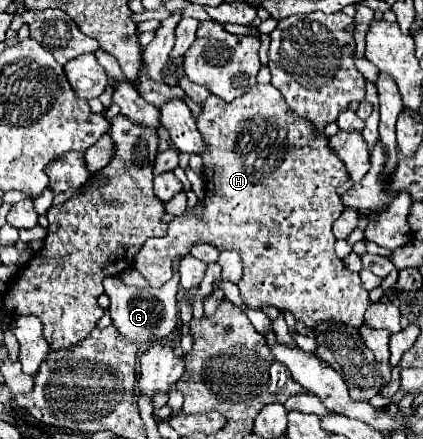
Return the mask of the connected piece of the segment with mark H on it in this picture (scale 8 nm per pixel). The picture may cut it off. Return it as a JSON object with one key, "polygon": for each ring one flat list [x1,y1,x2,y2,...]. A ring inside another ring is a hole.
{"polygon":[[256,83,246,95,234,99,232,103,224,103,224,101,218,99,216,95,210,95,210,97,202,103,202,113,198,115,196,125,198,125,198,131,200,131,204,143,208,145,208,151,204,151,204,153,200,155,202,161,204,161,204,165,202,165,202,181,204,181,204,211,202,211,202,217,198,219,198,217,194,215,194,209,190,209,190,207,186,209,184,215,174,217,172,223,168,225,168,233,166,233,164,237,148,239,148,241,142,245,142,249,140,249,140,251,136,253,136,257,134,257,134,269,136,269,142,277,146,277,146,281,148,281,152,287,162,287,162,285,173,276,174,260,177,257,184,258,187,256,195,243,208,243,208,245,212,245,212,247,216,247,216,249,234,249,234,251,240,253,242,263,244,263,244,277,242,277,242,281,238,283,238,287,240,287,242,299,246,301,246,305,248,305,250,309,258,309,262,303,272,305,272,307,278,307,278,309,282,309,282,311,284,311,284,307,288,307,288,311,294,313,296,321,304,323,308,329,312,329,314,325,318,325,318,323,322,323,322,321,328,321,328,319,342,321,342,323,346,323,346,325,350,325,350,327,354,327,354,329,360,329,360,327,364,325,364,311,366,311,368,305,370,305,368,291,362,287,360,275,348,271,346,265,342,263,342,259,338,259,338,255,334,253,336,237,334,237,334,233,332,233,332,223,334,223,334,219,338,219,338,217,342,215,342,211,344,211,344,205,342,205,342,201,340,201,336,189,338,189,338,185,346,183,350,177,348,177,348,171,346,171,342,159,336,155,334,149,330,149,328,137,326,137,324,133,318,133,316,127,314,127,308,119,302,119,300,115,292,113,292,111,288,109,288,105,286,105,282,93,280,93,274,85,260,85,260,83],[266,157,268,157,268,159,274,157,274,165,270,165,270,163,266,165],[278,157,284,157,284,159,280,161,280,165,276,163]]}

